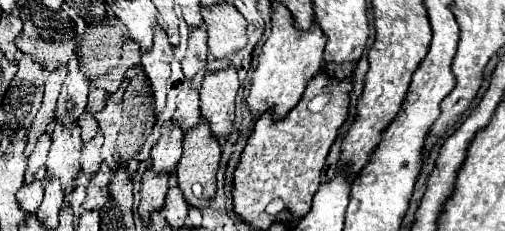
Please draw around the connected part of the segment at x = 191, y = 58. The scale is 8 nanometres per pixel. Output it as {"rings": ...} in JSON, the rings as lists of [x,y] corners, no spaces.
{"rings":[[[198,27],[190,33],[188,39],[188,51],[182,59],[182,71],[188,81],[194,79],[194,75],[206,67],[208,61],[208,45],[206,45],[206,31],[204,27]]]}

